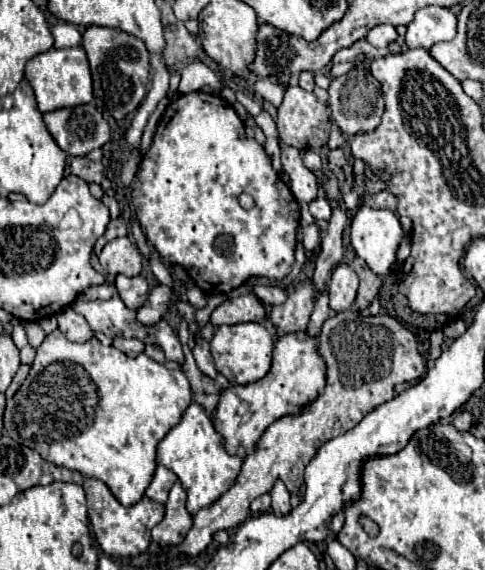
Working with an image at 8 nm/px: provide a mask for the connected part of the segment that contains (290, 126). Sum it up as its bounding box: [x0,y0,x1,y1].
[278,87,330,151]

